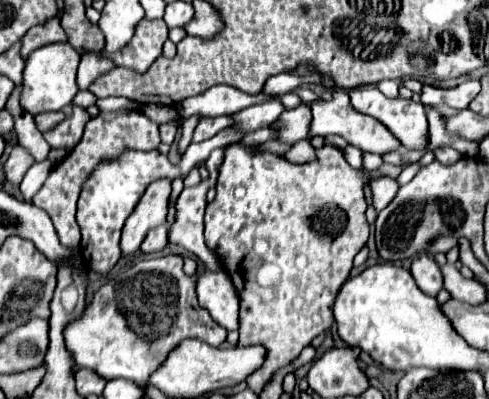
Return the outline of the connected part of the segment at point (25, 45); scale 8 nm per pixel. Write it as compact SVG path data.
M59 18L49 20L49 24L43 26L35 26L31 28L23 38L21 38L21 58L27 60L29 52L45 46L45 44L53 44L53 42L67 42L65 30L59 24Z

